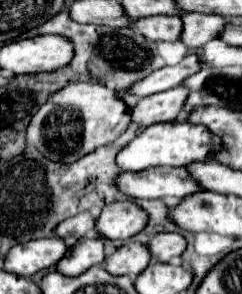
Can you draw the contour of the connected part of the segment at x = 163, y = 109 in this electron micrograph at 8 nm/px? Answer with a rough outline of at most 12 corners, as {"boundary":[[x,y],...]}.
{"boundary":[[186,87],[154,93],[132,107],[132,125],[174,121]]}

